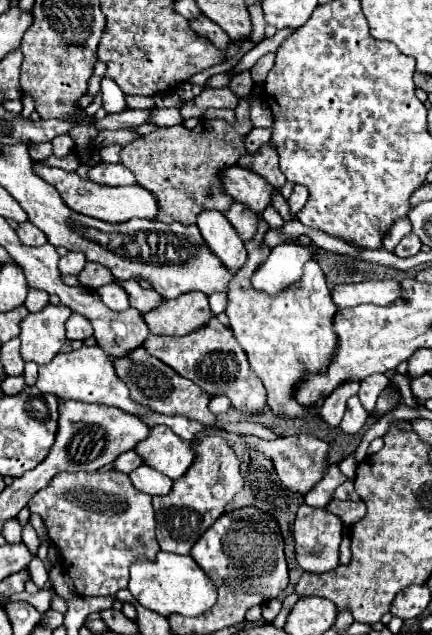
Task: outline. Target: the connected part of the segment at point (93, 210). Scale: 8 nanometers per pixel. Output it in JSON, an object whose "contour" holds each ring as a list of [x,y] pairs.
{"contour":[[[36,163],[34,171],[60,191],[64,203],[70,209],[74,209],[78,213],[84,213],[84,215],[90,215],[94,219],[106,221],[106,223],[124,223],[124,221],[130,221],[132,217],[154,219],[158,209],[160,209],[158,203],[156,203],[156,197],[152,193],[148,193],[144,187],[140,187],[140,185],[132,185],[132,187],[106,187],[106,185],[98,185],[94,181],[84,181],[74,171],[54,169],[54,167],[46,167],[46,165],[40,165],[40,163]]]}

